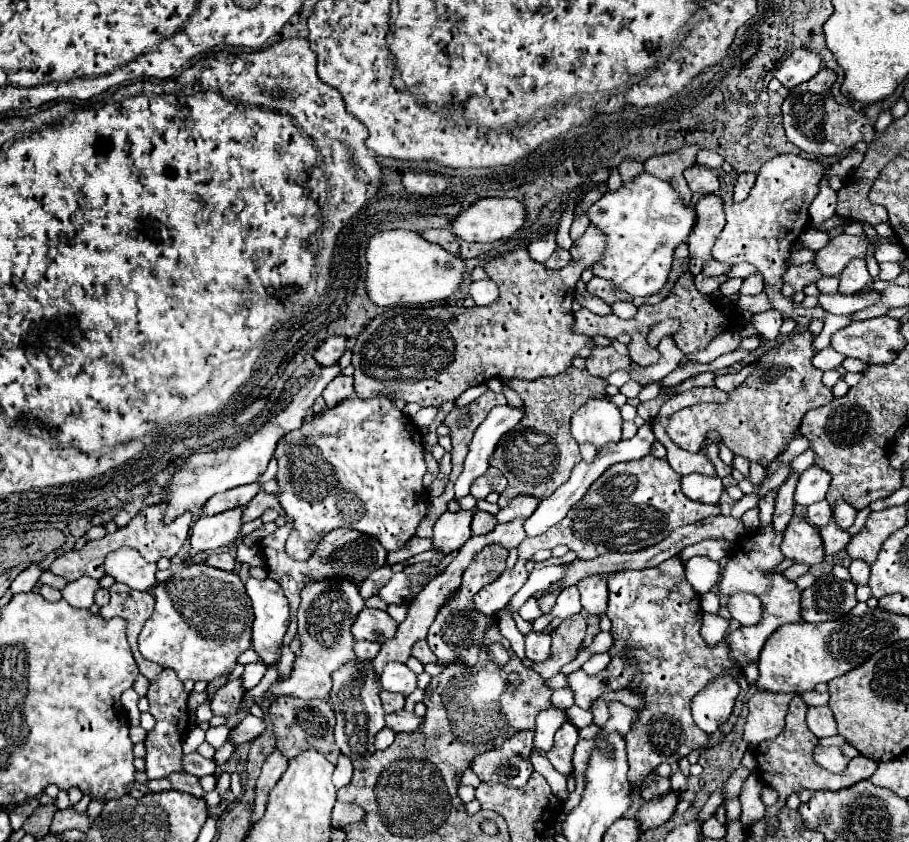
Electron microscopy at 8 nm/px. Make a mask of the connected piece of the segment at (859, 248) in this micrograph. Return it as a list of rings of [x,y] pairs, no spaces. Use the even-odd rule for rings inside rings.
[[[840,234],[832,238],[818,254],[814,264],[826,272],[826,276],[840,276],[842,270],[850,264],[854,258],[866,258],[866,252],[870,248],[870,242],[866,236],[848,236]]]

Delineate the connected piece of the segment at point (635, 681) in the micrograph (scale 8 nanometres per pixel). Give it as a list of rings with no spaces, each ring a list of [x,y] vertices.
[[[674,556],[660,566],[644,570],[624,570],[608,578],[608,618],[612,622],[614,644],[610,648],[610,664],[596,676],[588,676],[582,670],[568,676],[568,684],[574,690],[574,700],[580,708],[588,710],[600,694],[610,690],[634,688],[644,692],[644,708],[638,710],[636,722],[632,722],[626,734],[626,750],[630,764],[630,784],[634,786],[658,764],[676,764],[690,752],[708,744],[708,734],[702,732],[690,714],[692,698],[720,676],[730,676],[740,682],[740,698],[734,706],[728,722],[722,724],[720,732],[726,736],[742,710],[742,700],[748,690],[748,680],[740,672],[740,666],[730,658],[730,646],[726,638],[716,646],[706,644],[700,634],[702,608],[700,594],[688,584],[682,562]]]

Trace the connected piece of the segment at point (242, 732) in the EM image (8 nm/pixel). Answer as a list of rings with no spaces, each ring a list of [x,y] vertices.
[[[248,714],[248,718],[244,718],[238,726],[234,726],[234,728],[230,730],[228,740],[230,740],[230,744],[238,746],[238,744],[242,744],[242,742],[254,740],[254,738],[256,738],[258,734],[262,734],[264,730],[266,730],[264,720],[260,720],[260,718],[256,718],[256,716]]]

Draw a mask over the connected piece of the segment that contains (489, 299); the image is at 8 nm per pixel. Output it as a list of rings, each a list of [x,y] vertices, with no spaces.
[[[480,280],[480,282],[472,282],[470,286],[470,296],[474,298],[476,306],[488,306],[494,304],[500,298],[500,290],[492,280]]]

